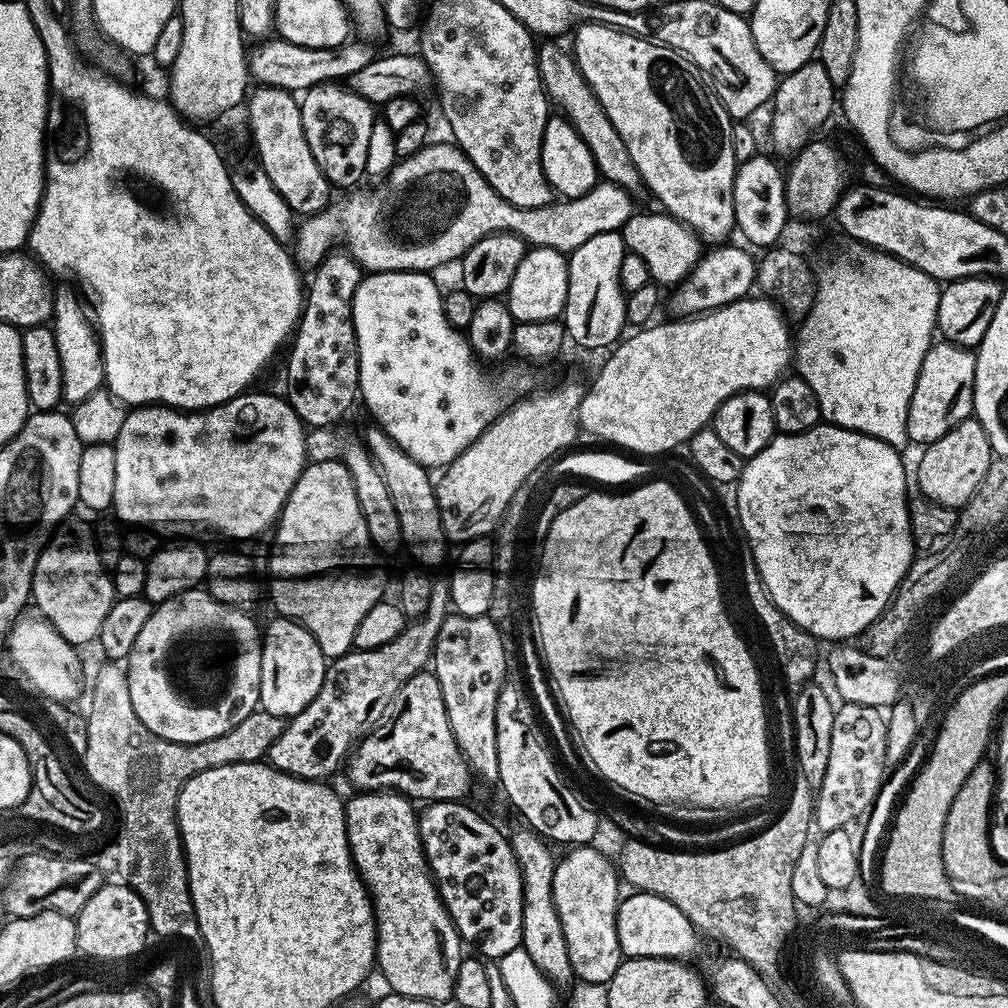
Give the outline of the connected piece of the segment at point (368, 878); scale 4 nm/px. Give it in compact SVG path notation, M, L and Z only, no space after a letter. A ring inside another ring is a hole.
M381 790L378 792L357 791L356 796L347 797L344 806L344 817L346 818L346 834L348 835L348 845L352 860L356 864L356 873L364 879L364 887L368 889L369 896L372 897L372 914L376 918L376 962L375 967L378 972L386 978L391 991L398 996L409 996L419 1000L429 1000L438 1006L444 1006L452 1000L452 991L454 990L454 978L458 978L458 966L462 959L462 939L459 931L456 929L455 922L451 920L447 908L440 898L440 892L437 888L437 882L433 880L432 874L428 869L427 858L424 855L423 843L419 834L419 819L417 809L414 810L413 801L407 796L402 796L398 792L389 792Z

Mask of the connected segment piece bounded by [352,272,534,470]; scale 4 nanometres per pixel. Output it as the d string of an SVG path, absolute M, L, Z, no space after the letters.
M373 272L365 275L354 294L352 309L354 310L354 330L356 331L356 341L358 342L358 354L360 355L359 399L362 401L362 404L364 400L369 414L376 419L373 421L403 452L410 454L410 458L414 458L429 470L440 470L450 462L454 462L454 458L458 458L458 454L462 454L462 450L469 448L510 407L515 396L523 398L529 395L533 391L534 385L531 384L531 374L523 372L520 368L504 368L497 376L491 376L480 365L483 363L478 359L476 353L473 352L467 335L461 329L455 328L446 318L442 288L439 288L431 280L432 278L427 272Z

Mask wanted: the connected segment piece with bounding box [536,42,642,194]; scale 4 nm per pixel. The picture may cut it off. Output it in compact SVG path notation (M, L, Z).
M544 42L539 45L536 54L536 69L540 71L540 80L544 83L544 90L548 94L549 101L556 104L564 119L569 120L574 130L586 142L590 154L596 163L597 173L607 183L622 186L626 191L636 194L641 191L642 181L638 166L634 166L634 158L630 158L630 150L626 150L626 142L622 142L622 134L614 130L614 122L606 114L602 102L592 92L592 87L586 82L586 78L580 73L573 53L564 48L559 48L559 43Z

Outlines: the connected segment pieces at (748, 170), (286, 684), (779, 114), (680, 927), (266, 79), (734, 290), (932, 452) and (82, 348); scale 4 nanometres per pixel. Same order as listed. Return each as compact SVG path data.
M768 154L751 156L746 162L738 165L734 178L734 218L736 228L749 245L757 244L760 250L767 250L777 243L776 240L790 223L786 194L784 193L785 173Z
M275 619L262 632L258 704L265 712L291 718L306 710L306 706L314 702L318 690L322 690L326 658L311 632L307 632L295 620Z
M813 58L809 60L806 66L798 66L798 70L793 72L785 72L779 77L776 93L772 95L770 101L771 119L771 147L777 148L785 158L791 158L797 152L802 151L807 146L809 140L817 135L816 132L828 120L828 115L832 112L832 107L838 104L838 88L830 82L830 74L826 74L826 66L822 66L819 59Z
M633 891L628 895L619 901L616 910L616 929L621 955L627 959L634 957L690 959L688 957L698 948L700 936L689 919L682 914L682 910L672 902L649 892Z
M268 38L250 52L250 76L257 85L281 88L293 94L303 94L315 84L340 82L362 70L374 59L371 43L345 42L333 48L307 48L283 38Z
M724 242L713 252L705 251L692 272L680 284L671 289L672 308L677 317L698 316L702 312L713 312L735 300L745 299L748 291L753 291L756 282L757 257L747 252L747 247L739 248L733 242Z
M969 418L958 422L942 438L923 449L920 461L916 464L914 484L918 487L919 495L925 500L932 500L947 508L961 509L970 502L970 498L982 486L982 478L986 478L986 470L990 470L994 453L990 446L990 438L986 438L986 430L982 422Z
M57 287L52 301L52 319L50 327L54 342L58 342L58 358L62 362L63 403L75 406L85 402L104 385L104 351L100 345L98 329L84 313L82 305L76 301L76 292L72 288Z

